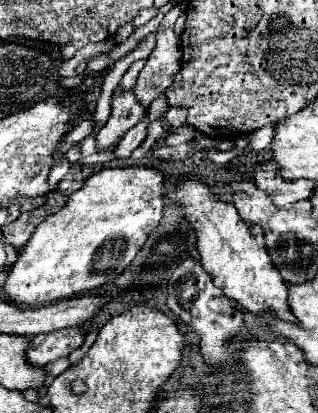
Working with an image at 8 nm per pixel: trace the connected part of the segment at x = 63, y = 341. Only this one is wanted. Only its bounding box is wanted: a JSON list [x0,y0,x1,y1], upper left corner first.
[27,328,85,366]

